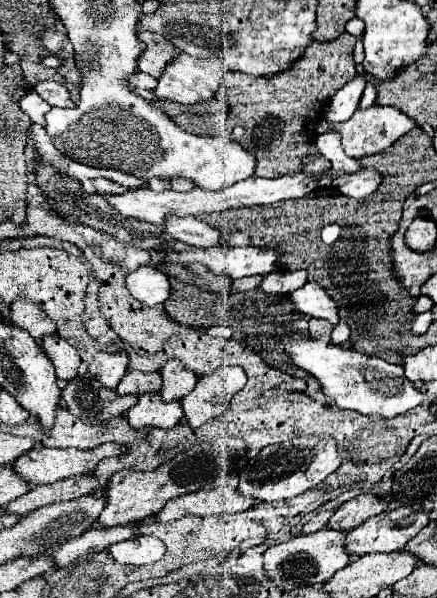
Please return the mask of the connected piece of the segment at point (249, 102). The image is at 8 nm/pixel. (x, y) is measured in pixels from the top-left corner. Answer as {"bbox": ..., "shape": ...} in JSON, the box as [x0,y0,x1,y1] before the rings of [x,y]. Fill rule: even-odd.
{"bbox":[217,34,357,178],"shape":[[[341,34],[335,42],[315,42],[311,44],[303,58],[295,62],[295,66],[275,78],[251,78],[239,72],[225,72],[223,84],[217,92],[217,98],[229,106],[229,114],[225,116],[227,134],[237,140],[241,146],[247,146],[257,156],[257,170],[255,176],[261,178],[279,178],[285,174],[295,174],[303,170],[303,158],[313,154],[315,148],[315,120],[323,120],[323,108],[331,102],[333,94],[351,78],[355,78],[355,60],[353,60],[353,46],[357,38],[351,34]]]}

